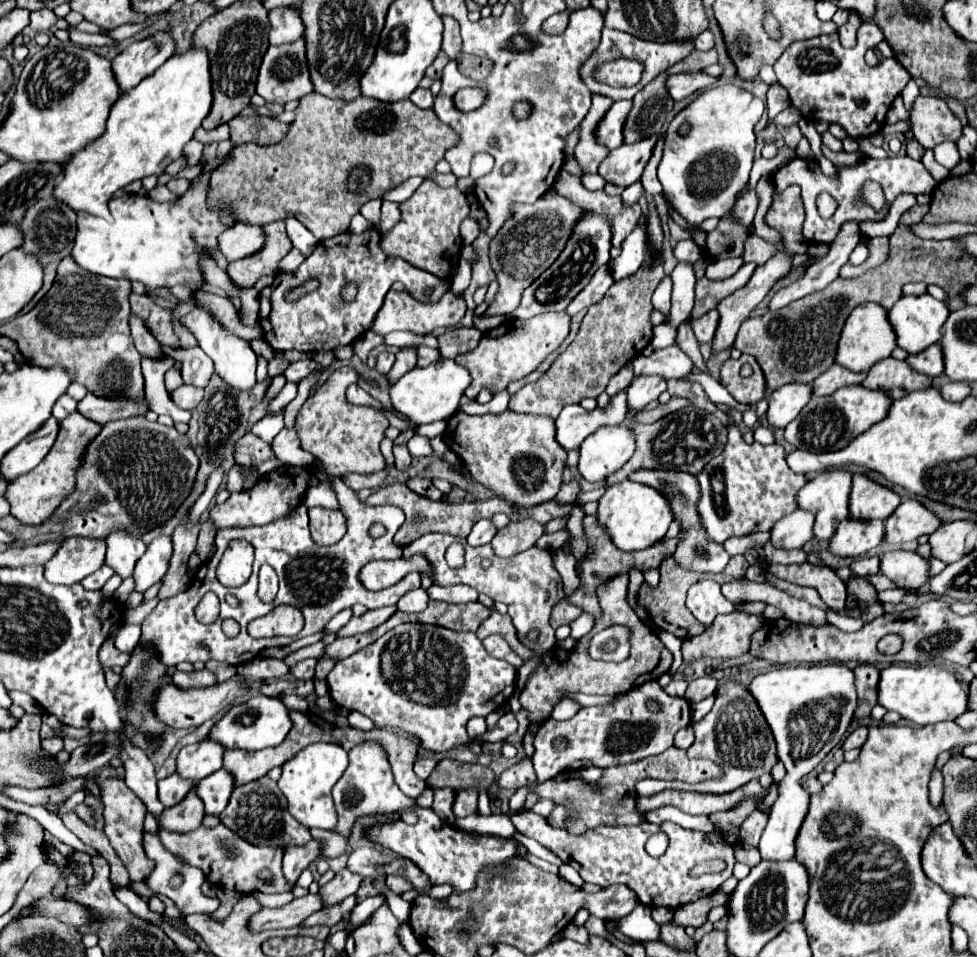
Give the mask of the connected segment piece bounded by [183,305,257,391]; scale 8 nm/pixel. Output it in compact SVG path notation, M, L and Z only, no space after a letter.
M197 305L195 311L191 311L187 317L183 317L183 325L187 329L191 329L191 333L197 337L199 347L213 359L215 363L215 371L217 375L233 389L237 391L251 391L257 383L255 379L255 369L257 369L257 355L253 353L253 349L249 347L247 341L227 333L201 305Z

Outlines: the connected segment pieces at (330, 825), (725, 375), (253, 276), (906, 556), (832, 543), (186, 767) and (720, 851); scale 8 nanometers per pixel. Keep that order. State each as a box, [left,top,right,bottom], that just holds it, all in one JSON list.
[[279,743,349,829],[719,355,765,405],[227,221,293,289],[879,551,927,587],[829,519,883,557],[177,739,225,781],[511,811,733,909]]

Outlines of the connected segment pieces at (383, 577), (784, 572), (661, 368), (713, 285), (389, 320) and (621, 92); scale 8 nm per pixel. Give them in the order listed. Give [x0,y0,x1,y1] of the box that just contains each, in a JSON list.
[[359,557,425,591],[771,563,845,611],[633,345,693,379],[691,263,757,317],[373,291,465,335],[581,29,693,101]]

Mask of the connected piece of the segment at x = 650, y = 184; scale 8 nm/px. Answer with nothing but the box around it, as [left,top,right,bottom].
[641,135,665,205]

